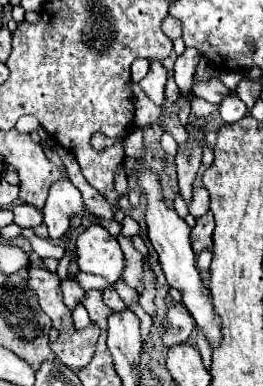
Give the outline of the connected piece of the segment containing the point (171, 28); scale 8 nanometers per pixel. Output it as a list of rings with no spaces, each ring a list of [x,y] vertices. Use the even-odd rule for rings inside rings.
[[[165,17],[165,19],[163,19],[163,33],[165,33],[169,39],[179,39],[179,37],[181,37],[181,25],[177,23],[177,19]]]

